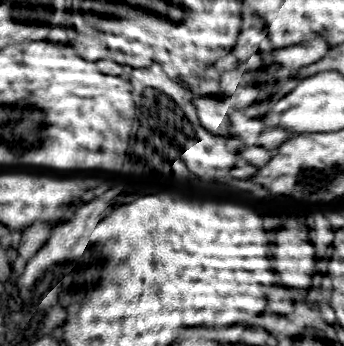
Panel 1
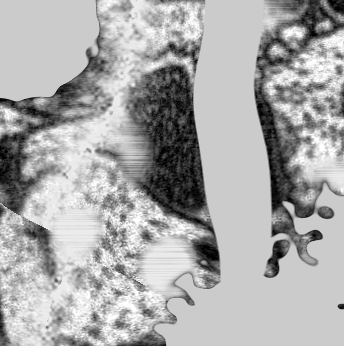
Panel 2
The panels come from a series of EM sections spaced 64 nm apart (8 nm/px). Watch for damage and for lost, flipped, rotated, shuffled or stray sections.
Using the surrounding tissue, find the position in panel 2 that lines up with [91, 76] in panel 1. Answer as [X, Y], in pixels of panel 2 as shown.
[297, 61]

